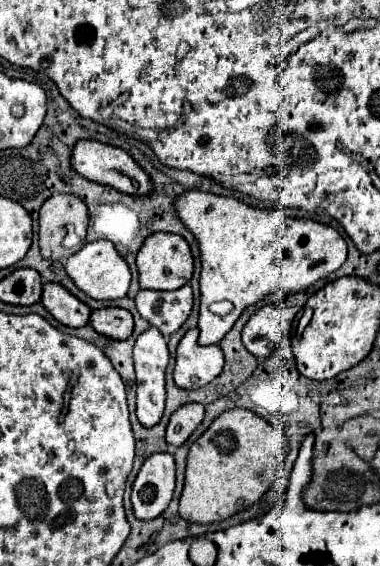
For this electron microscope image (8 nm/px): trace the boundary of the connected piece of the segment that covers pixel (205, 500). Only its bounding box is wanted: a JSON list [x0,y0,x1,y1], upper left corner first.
[180,409,288,523]

